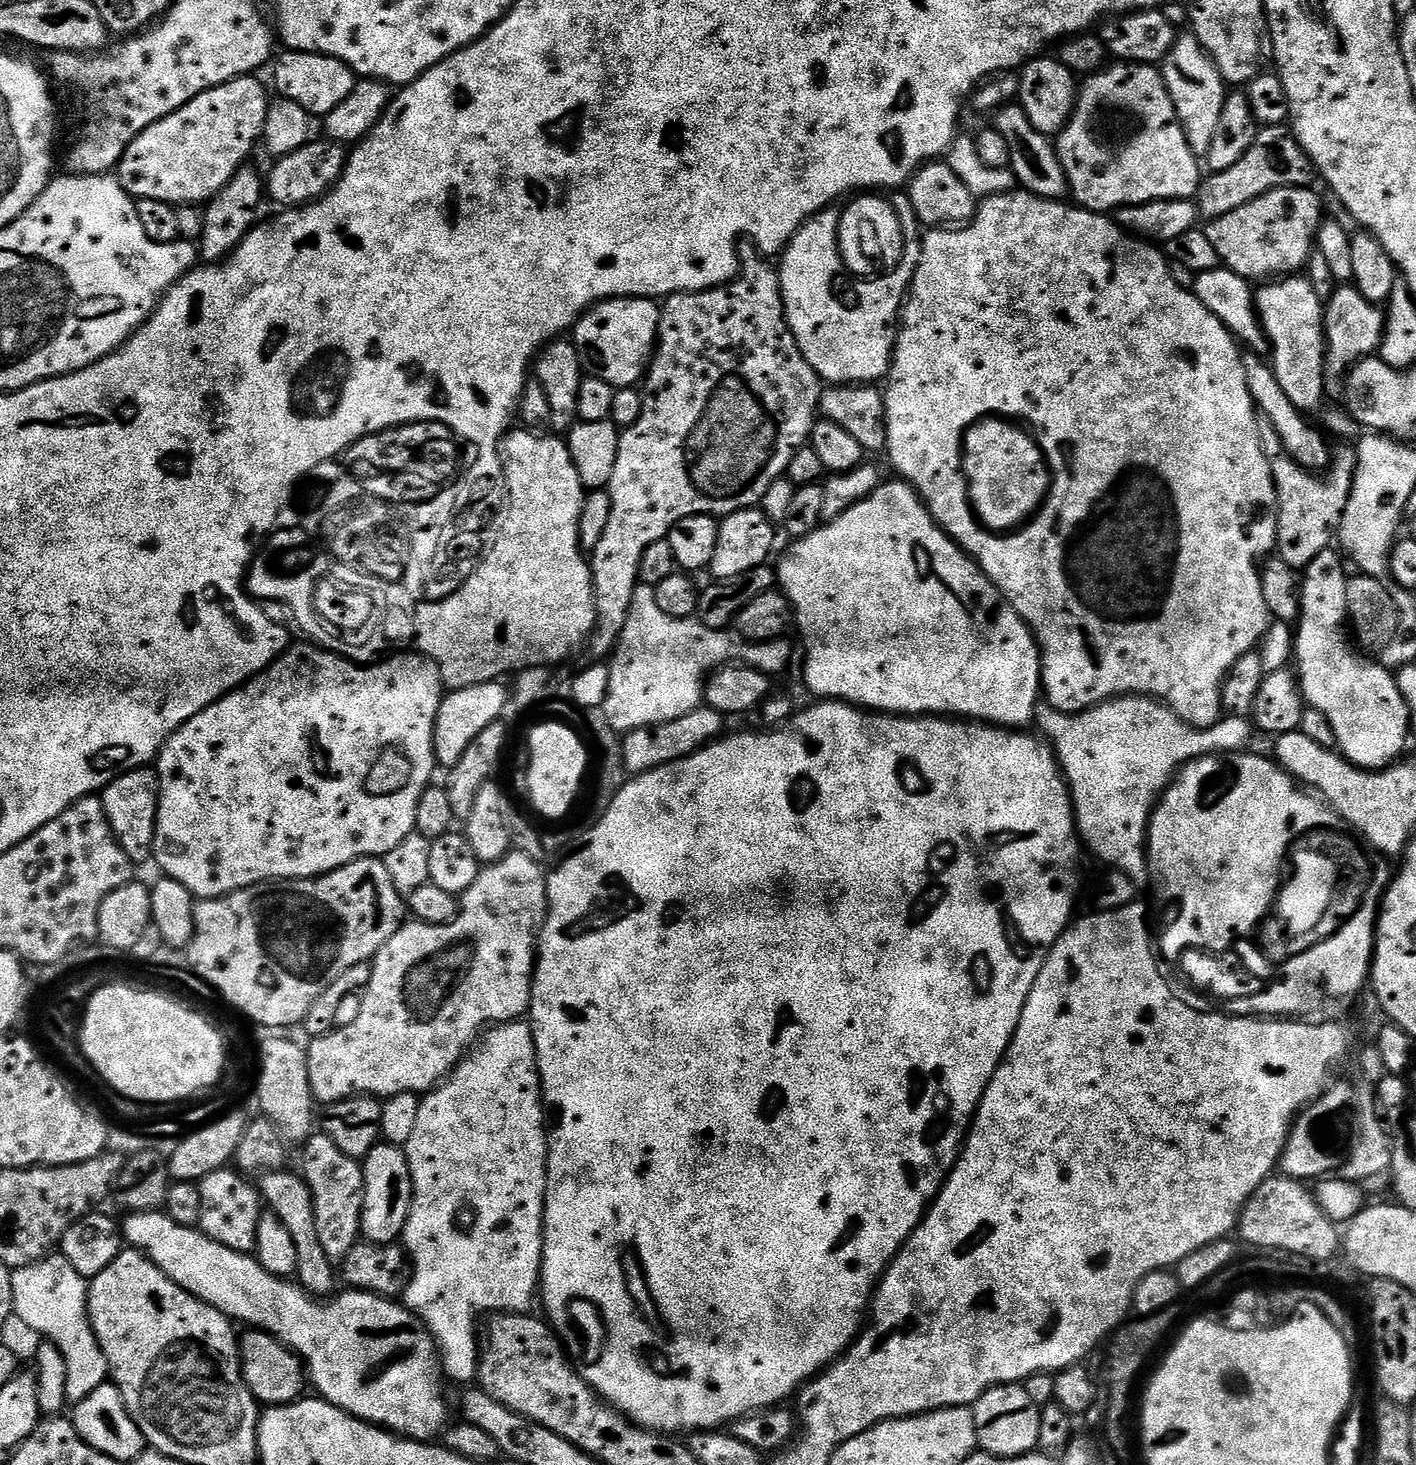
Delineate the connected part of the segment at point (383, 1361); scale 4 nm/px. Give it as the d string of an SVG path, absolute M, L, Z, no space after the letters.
M163 1210L134 1212L123 1218L123 1239L127 1243L129 1240L132 1243L129 1245L135 1251L143 1252L154 1262L154 1266L158 1266L158 1270L162 1270L162 1274L166 1274L166 1278L170 1278L182 1290L206 1302L229 1320L241 1320L248 1324L244 1326L268 1332L292 1349L304 1361L311 1387L316 1387L320 1391L317 1393L329 1404L341 1408L343 1412L349 1412L359 1420L395 1432L409 1440L432 1442L445 1431L449 1423L448 1404L444 1401L445 1381L442 1379L442 1361L436 1339L403 1303L375 1296L373 1292L355 1290L344 1290L344 1293L341 1291L331 1298L317 1299L312 1293L305 1292L299 1283L289 1282L267 1272L256 1261L255 1255L230 1250L230 1246L214 1242L199 1227L187 1228L174 1222L174 1218L170 1218Z

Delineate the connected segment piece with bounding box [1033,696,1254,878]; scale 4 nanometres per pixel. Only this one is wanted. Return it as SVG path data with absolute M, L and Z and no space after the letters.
M1122 696L1105 700L1086 711L1064 713L1041 700L1035 706L1033 716L1039 733L1050 741L1061 773L1068 783L1072 796L1072 810L1075 814L1076 830L1081 845L1102 863L1112 866L1119 873L1139 878L1147 871L1146 843L1148 824L1152 811L1159 803L1172 777L1200 756L1214 756L1226 752L1243 752L1249 747L1254 733L1254 724L1247 716L1233 716L1230 722L1217 722L1209 728L1195 728L1181 720L1166 704L1151 697Z

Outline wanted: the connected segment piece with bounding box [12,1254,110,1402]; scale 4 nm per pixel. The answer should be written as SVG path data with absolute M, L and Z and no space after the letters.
M49 1254L44 1259L12 1272L12 1306L15 1319L20 1319L32 1332L62 1350L66 1358L66 1394L69 1401L85 1400L110 1376L108 1359L92 1329L88 1317L89 1281L63 1254Z

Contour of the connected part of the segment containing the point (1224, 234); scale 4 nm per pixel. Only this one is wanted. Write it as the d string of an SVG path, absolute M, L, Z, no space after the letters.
M1311 187L1275 188L1211 221L1206 231L1214 250L1218 250L1221 265L1249 282L1299 273L1311 258L1316 232L1326 216L1319 194L1312 191Z

